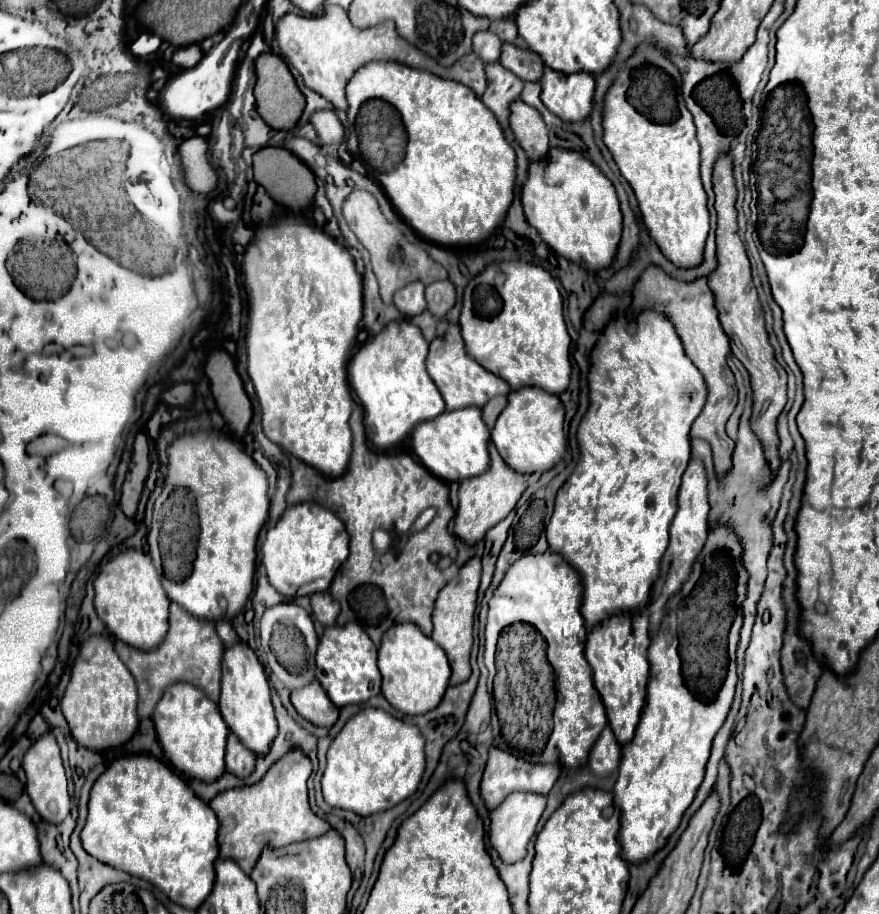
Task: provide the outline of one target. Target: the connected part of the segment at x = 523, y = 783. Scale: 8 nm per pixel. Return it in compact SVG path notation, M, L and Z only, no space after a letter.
M493 745L489 749L487 767L485 767L485 773L481 779L481 799L485 801L485 807L489 811L493 811L493 809L497 809L497 805L501 805L501 801L505 801L505 797L509 793L515 793L515 791L547 795L553 789L559 773L561 773L561 767L557 767L557 765L533 765L533 763L527 763L521 757Z

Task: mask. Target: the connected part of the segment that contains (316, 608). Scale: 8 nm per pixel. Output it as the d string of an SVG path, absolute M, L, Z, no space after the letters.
M317 593L311 595L311 607L313 607L313 617L323 625L323 627L331 627L335 625L341 607L337 605L337 601L329 595L329 593Z

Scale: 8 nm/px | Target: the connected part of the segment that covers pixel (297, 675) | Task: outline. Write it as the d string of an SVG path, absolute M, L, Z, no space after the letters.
M281 603L265 611L261 619L261 641L267 651L267 661L271 671L279 677L279 681L289 689L303 689L305 685L313 683L315 677L315 653L319 645L319 637L313 627L311 615L295 605L295 603Z

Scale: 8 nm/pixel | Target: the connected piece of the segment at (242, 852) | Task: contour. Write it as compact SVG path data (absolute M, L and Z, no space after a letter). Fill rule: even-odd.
M291 751L283 759L279 759L263 777L263 781L241 787L229 789L217 795L209 807L215 811L219 819L219 857L233 859L239 867L251 875L253 865L257 863L265 845L271 849L281 849L291 843L301 843L305 839L325 835L331 825L319 819L311 807L307 797L307 781L311 777L311 761L303 757L301 751ZM265 837L279 837L279 839L265 839Z

